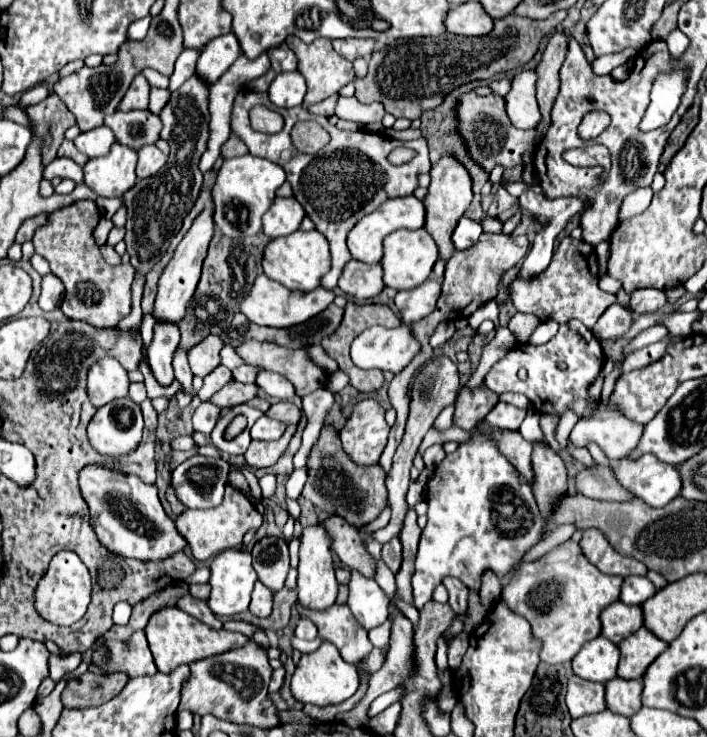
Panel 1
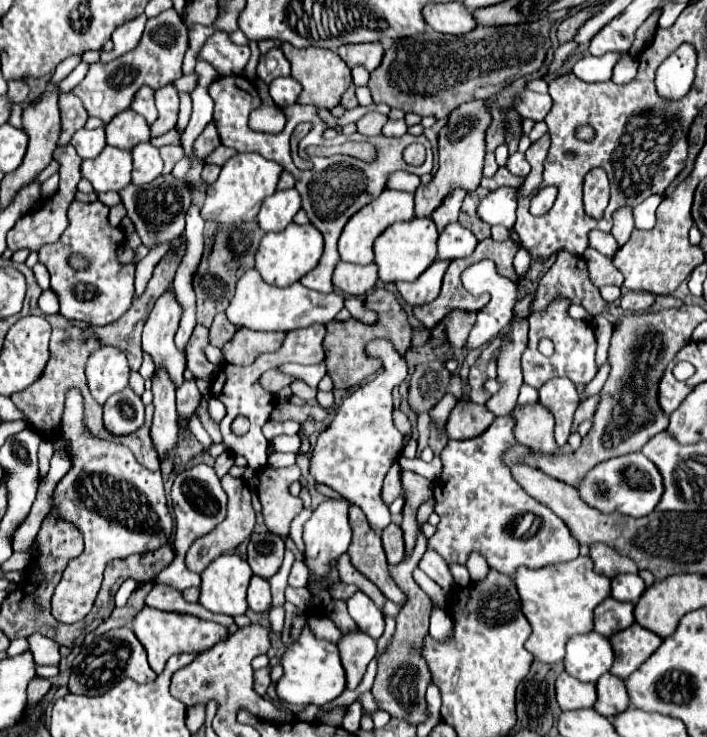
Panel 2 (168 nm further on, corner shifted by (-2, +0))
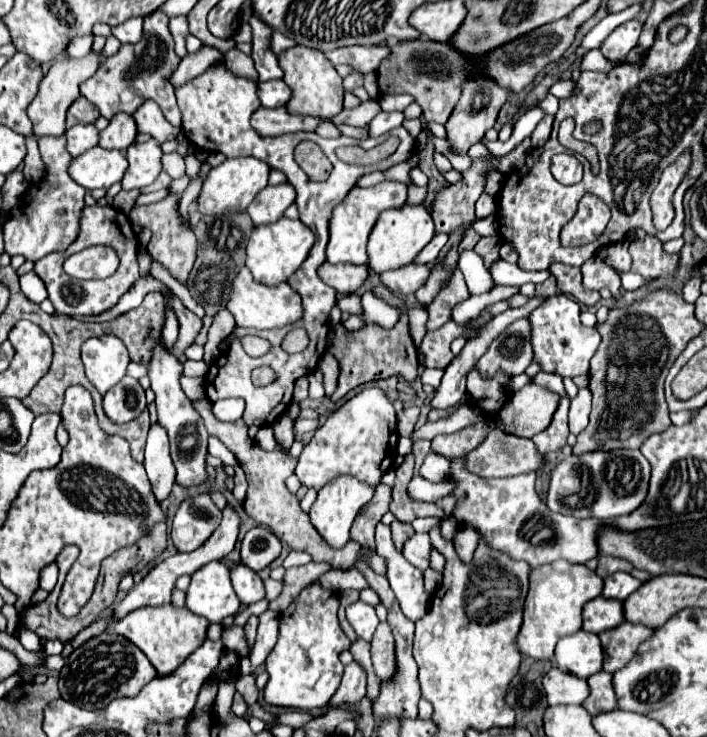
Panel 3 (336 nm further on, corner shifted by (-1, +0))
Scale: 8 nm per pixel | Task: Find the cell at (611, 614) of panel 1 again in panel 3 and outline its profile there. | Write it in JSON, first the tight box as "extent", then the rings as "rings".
{"extent":[583,596,623,634],"rings":[[[603,596],[593,598],[583,606],[583,630],[599,634],[609,628],[617,628],[623,618],[623,604],[619,600],[607,600]]]}

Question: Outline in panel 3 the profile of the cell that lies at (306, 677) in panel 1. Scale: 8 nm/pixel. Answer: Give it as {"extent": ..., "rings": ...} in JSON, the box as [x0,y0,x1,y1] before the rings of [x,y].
{"extent":[263,580,351,712],"rings":[[[315,580],[297,594],[285,612],[281,612],[277,644],[265,660],[269,680],[265,684],[263,698],[267,704],[305,712],[329,704],[343,676],[339,654],[351,646],[349,638],[339,628],[337,610],[339,594],[335,590],[321,588],[319,580]]]}

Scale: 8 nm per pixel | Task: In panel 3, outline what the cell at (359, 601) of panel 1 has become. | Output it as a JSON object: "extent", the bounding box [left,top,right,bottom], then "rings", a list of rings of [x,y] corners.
{"extent":[347,600,379,640],"rings":[[[357,600],[355,604],[351,604],[347,608],[347,620],[351,624],[351,628],[355,630],[355,634],[363,640],[371,640],[373,634],[375,634],[375,628],[379,624],[379,618],[375,614],[375,608]]]}

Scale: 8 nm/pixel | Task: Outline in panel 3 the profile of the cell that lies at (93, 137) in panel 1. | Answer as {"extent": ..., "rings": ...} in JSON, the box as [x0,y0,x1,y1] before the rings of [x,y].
{"extent":[65,124,99,156],"rings":[[[75,124],[69,130],[65,130],[65,138],[67,138],[67,144],[65,144],[67,152],[71,156],[77,156],[99,144],[99,130],[93,124],[89,124],[89,126]]]}

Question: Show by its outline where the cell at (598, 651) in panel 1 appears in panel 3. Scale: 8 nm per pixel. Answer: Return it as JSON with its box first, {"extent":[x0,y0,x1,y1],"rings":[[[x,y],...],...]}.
{"extent":[555,630,603,678],"rings":[[[579,630],[561,638],[555,648],[555,664],[563,672],[571,672],[577,678],[589,678],[595,672],[601,672],[603,648],[599,636]]]}

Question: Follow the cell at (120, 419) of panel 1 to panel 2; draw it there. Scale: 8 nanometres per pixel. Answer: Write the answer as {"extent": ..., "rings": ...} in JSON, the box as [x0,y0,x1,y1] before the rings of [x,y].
{"extent":[104,388,144,434],"rings":[[[130,388],[110,396],[104,404],[104,428],[114,434],[130,434],[136,432],[144,424],[144,404],[140,396],[130,392]]]}

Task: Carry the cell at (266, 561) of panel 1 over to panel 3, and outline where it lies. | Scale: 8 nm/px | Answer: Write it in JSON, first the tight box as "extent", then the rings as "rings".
{"extent":[241,528,281,572],"rings":[[[251,528],[241,540],[241,564],[259,572],[281,552],[279,538],[269,528]]]}

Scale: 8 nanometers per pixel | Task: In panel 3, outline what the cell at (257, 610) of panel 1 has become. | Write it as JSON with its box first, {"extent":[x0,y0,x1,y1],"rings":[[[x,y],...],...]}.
{"extent":[229,564,265,604],"rings":[[[233,564],[229,568],[229,572],[231,572],[231,584],[233,584],[241,604],[253,604],[263,598],[263,594],[265,594],[263,582],[251,568],[247,568],[243,564]]]}

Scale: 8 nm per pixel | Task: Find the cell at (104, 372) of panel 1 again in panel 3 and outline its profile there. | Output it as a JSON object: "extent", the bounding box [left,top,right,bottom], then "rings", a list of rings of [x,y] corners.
{"extent":[81,334,129,394],"rings":[[[111,334],[85,340],[81,346],[81,358],[89,382],[101,394],[105,394],[125,376],[129,364],[129,354],[125,344]]]}

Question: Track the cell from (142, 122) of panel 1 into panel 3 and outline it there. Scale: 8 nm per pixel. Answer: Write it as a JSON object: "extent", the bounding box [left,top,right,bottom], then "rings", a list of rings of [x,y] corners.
{"extent":[99,114,137,150],"rings":[[[117,114],[109,120],[109,126],[101,132],[99,146],[105,150],[127,150],[137,136],[137,124],[129,114]]]}

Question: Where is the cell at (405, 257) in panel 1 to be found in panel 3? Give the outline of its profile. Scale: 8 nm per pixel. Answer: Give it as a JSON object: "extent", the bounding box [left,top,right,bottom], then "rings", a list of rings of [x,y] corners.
{"extent":[367,204,435,274],"rings":[[[403,204],[401,208],[381,212],[379,220],[375,222],[375,226],[369,234],[369,244],[367,244],[369,268],[379,274],[389,268],[399,268],[399,266],[411,264],[413,256],[417,256],[417,252],[421,252],[421,248],[425,244],[429,244],[433,234],[435,234],[433,220],[429,216],[429,210],[423,206]]]}

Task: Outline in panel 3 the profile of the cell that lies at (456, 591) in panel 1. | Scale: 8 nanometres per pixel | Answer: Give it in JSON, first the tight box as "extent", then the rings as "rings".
{"extent":[401,534,431,570],"rings":[[[413,534],[405,540],[401,554],[417,568],[427,570],[429,568],[429,552],[431,552],[431,540],[429,534]]]}

